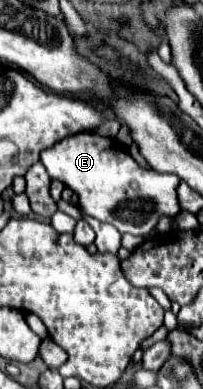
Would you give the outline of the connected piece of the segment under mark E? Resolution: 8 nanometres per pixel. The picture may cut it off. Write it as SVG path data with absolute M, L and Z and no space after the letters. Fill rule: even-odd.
M80 132L66 136L52 148L44 150L40 162L46 166L50 178L60 180L74 194L78 194L78 206L86 216L116 226L120 234L148 236L152 230L156 230L160 218L176 218L182 212L176 194L180 178L146 170L126 150L110 146L122 144L116 138ZM117 206L122 206L124 220L114 211Z

